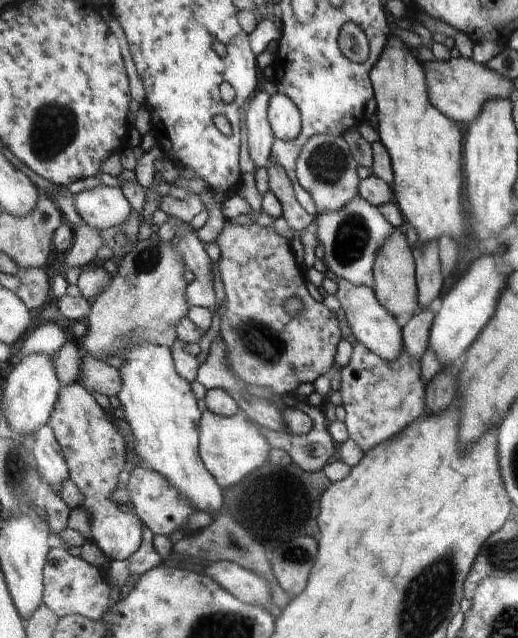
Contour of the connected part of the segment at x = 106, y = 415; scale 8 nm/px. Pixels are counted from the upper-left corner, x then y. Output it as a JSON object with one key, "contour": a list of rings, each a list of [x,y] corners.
{"contour":[[[77,380],[76,383],[65,385],[62,388],[61,398],[51,416],[50,425],[55,430],[59,444],[63,448],[63,454],[67,458],[67,464],[71,468],[71,480],[79,487],[83,496],[80,506],[85,506],[91,512],[92,539],[101,546],[105,556],[114,562],[129,560],[133,554],[137,554],[141,550],[143,540],[145,540],[146,524],[140,516],[133,514],[133,510],[123,512],[119,508],[119,503],[114,502],[111,497],[113,492],[117,491],[119,478],[127,466],[127,442],[125,442],[125,436],[121,430],[113,424],[110,413],[111,411],[103,408],[93,393]]]}

